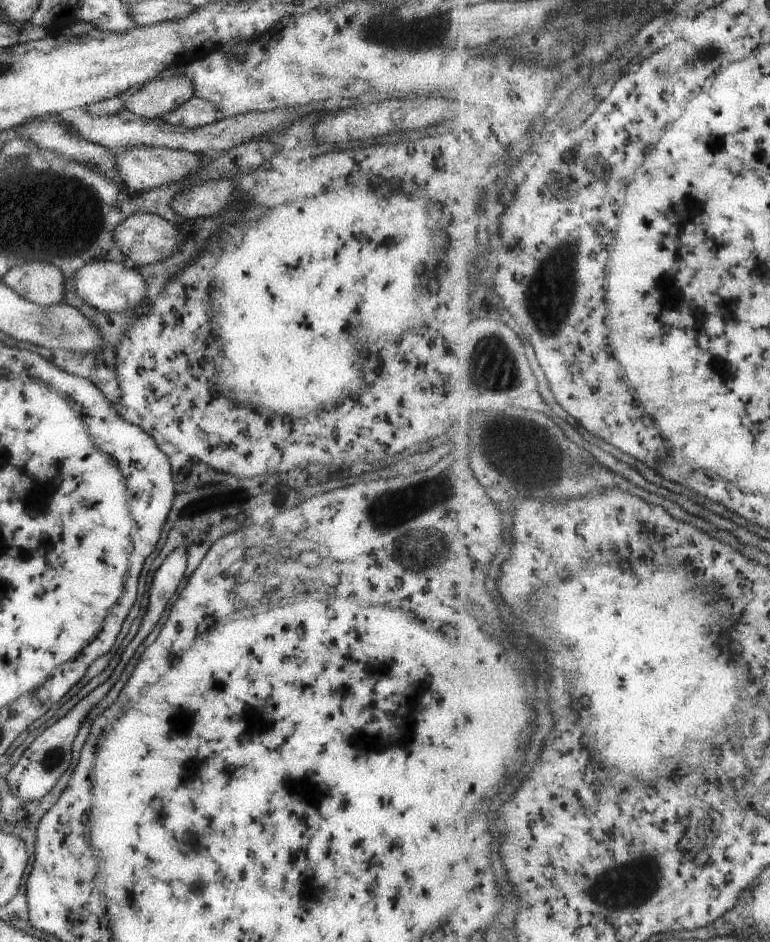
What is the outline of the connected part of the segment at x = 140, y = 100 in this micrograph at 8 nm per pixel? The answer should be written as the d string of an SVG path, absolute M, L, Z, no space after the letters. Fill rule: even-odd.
M174 69L167 73L165 78L147 80L145 84L141 84L135 90L129 90L120 97L123 98L125 110L130 113L146 119L163 119L167 113L193 97L192 92L193 87L190 79L180 73L177 74L176 69Z

